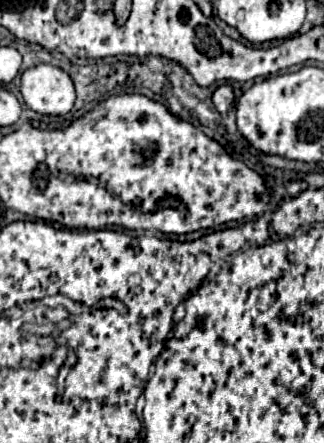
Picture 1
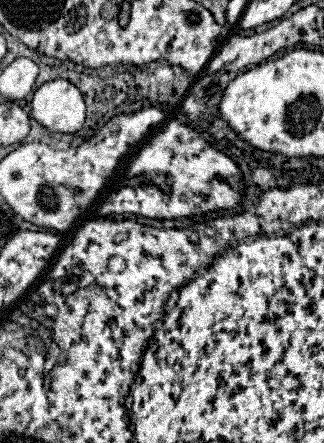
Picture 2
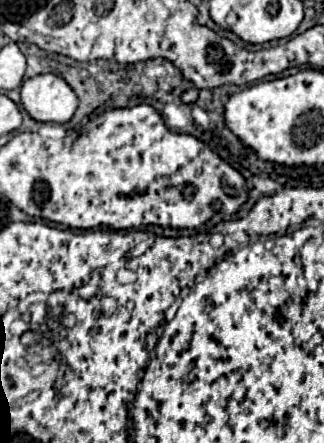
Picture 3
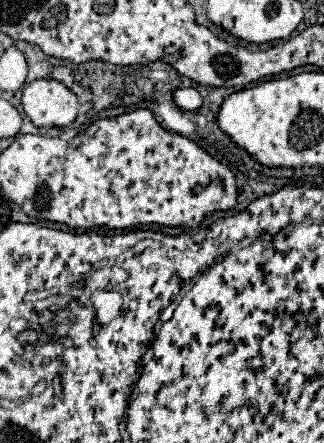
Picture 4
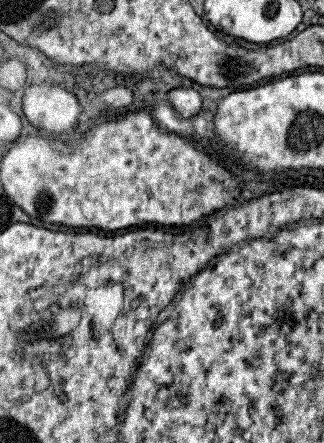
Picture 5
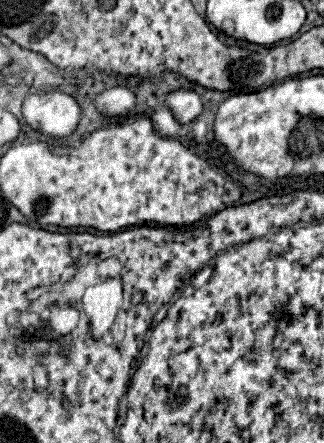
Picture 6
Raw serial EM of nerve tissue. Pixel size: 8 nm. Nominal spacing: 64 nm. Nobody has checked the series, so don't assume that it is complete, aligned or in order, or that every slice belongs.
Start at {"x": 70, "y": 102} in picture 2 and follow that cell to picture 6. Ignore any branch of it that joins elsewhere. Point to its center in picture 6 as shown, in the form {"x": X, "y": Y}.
{"x": 56, "y": 115}

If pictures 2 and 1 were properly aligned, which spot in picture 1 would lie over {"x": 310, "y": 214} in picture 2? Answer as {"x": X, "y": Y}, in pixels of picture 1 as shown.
{"x": 314, "y": 215}

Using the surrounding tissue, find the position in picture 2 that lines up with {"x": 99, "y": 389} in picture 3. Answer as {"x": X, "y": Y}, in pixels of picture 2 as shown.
{"x": 91, "y": 381}

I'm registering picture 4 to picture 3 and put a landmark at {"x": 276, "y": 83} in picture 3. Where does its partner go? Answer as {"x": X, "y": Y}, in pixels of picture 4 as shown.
{"x": 276, "y": 83}

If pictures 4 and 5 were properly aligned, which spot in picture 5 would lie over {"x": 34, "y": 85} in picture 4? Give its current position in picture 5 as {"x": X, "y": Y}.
{"x": 34, "y": 85}

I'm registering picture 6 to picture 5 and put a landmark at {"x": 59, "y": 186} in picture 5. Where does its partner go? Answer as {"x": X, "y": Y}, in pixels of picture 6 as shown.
{"x": 56, "y": 187}

